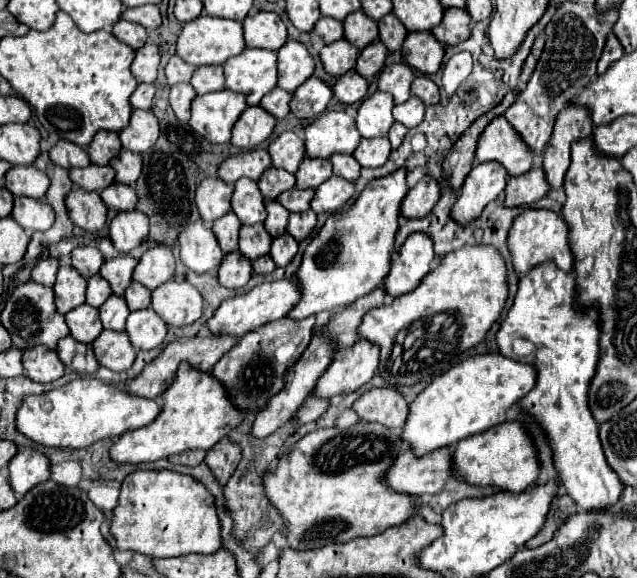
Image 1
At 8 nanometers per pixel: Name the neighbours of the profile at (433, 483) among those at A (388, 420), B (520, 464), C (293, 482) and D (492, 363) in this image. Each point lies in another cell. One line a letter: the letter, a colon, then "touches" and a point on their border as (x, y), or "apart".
A: apart
B: touches (451, 463)
C: touches (386, 471)
D: touches (425, 453)

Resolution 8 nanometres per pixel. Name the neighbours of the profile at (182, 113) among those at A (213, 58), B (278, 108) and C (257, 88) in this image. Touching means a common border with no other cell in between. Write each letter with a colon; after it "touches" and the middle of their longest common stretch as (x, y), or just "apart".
A: apart
B: apart
C: apart

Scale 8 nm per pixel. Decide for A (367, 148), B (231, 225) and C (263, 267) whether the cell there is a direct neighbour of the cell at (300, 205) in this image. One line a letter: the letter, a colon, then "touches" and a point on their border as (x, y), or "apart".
A: apart
B: apart
C: apart

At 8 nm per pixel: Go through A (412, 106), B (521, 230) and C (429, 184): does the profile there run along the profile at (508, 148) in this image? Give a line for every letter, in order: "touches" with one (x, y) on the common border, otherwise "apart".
A: apart
B: apart
C: apart

